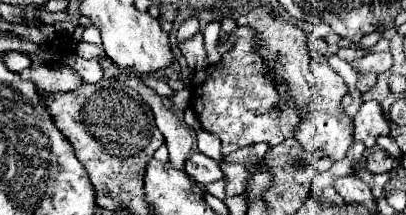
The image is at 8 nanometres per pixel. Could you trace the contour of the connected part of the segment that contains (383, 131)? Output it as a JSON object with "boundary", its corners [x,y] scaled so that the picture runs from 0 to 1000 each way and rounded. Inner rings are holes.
{"boundary":[[[901,470],[887,488],[872,544],[872,647],[892,656],[901,684],[926,665],[931,628],[956,628],[961,581],[936,507],[931,470]]]}

